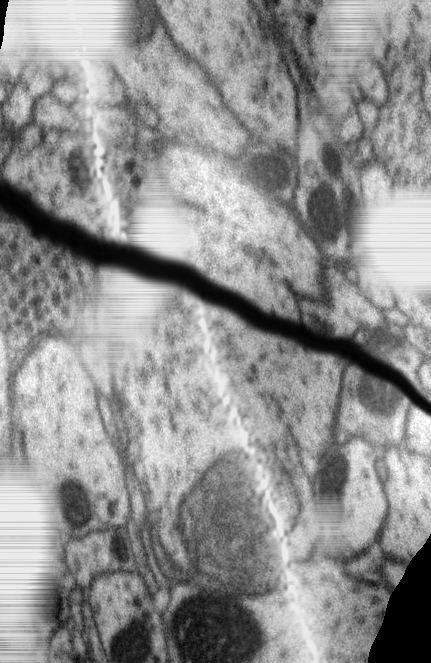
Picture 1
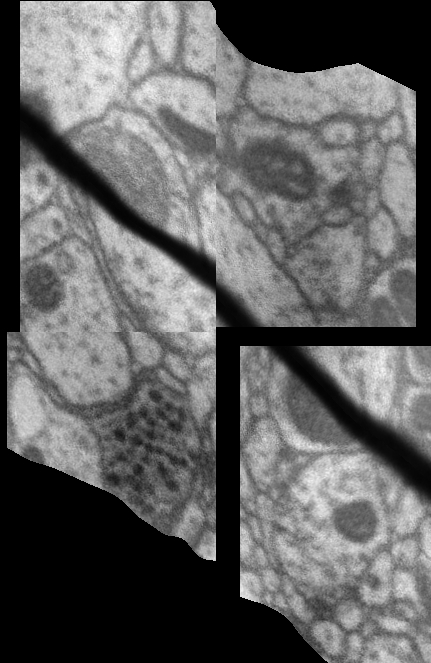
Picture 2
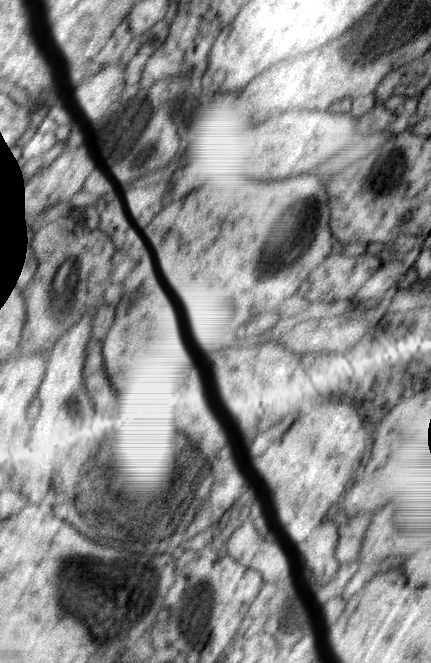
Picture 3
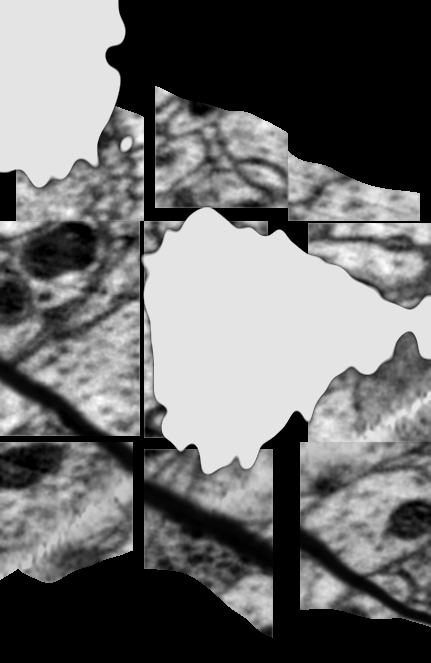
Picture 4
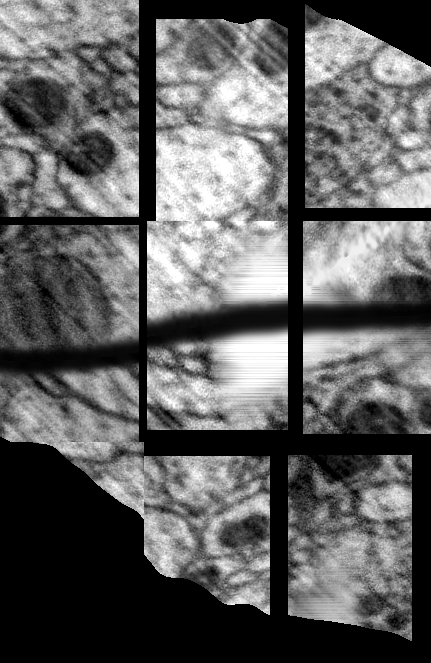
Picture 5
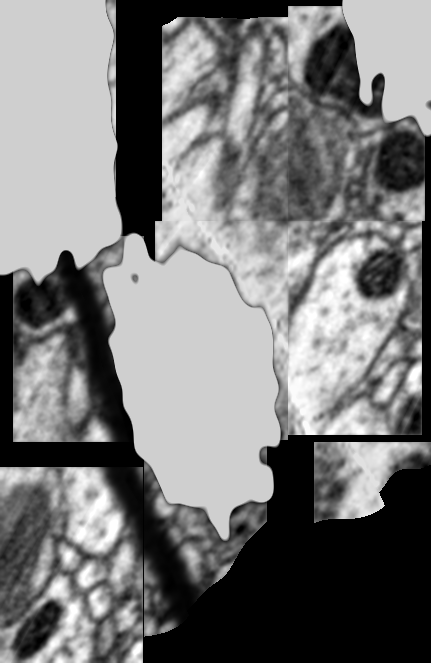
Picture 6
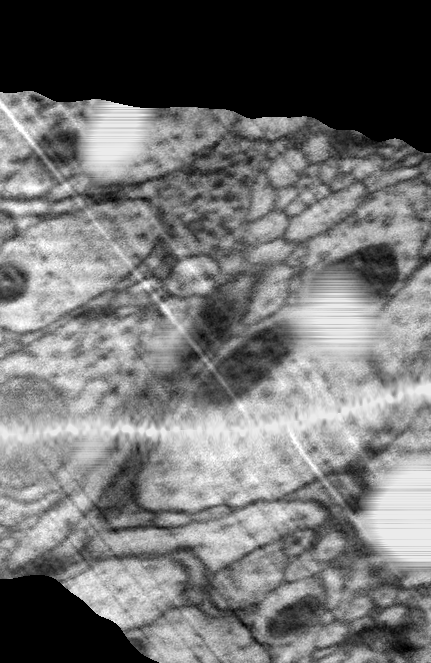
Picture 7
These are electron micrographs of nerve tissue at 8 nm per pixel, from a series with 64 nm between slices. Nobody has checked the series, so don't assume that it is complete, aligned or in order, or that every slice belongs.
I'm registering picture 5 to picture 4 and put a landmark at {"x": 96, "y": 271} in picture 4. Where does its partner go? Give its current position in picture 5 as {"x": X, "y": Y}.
{"x": 351, "y": 406}

